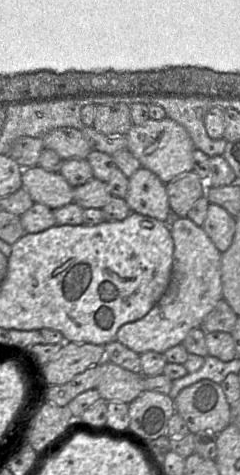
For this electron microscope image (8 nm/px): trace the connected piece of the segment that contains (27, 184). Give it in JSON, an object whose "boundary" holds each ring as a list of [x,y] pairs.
{"boundary":[[[36,165],[23,168],[22,188],[35,203],[52,210],[73,202],[73,187],[59,172],[49,172]]]}

